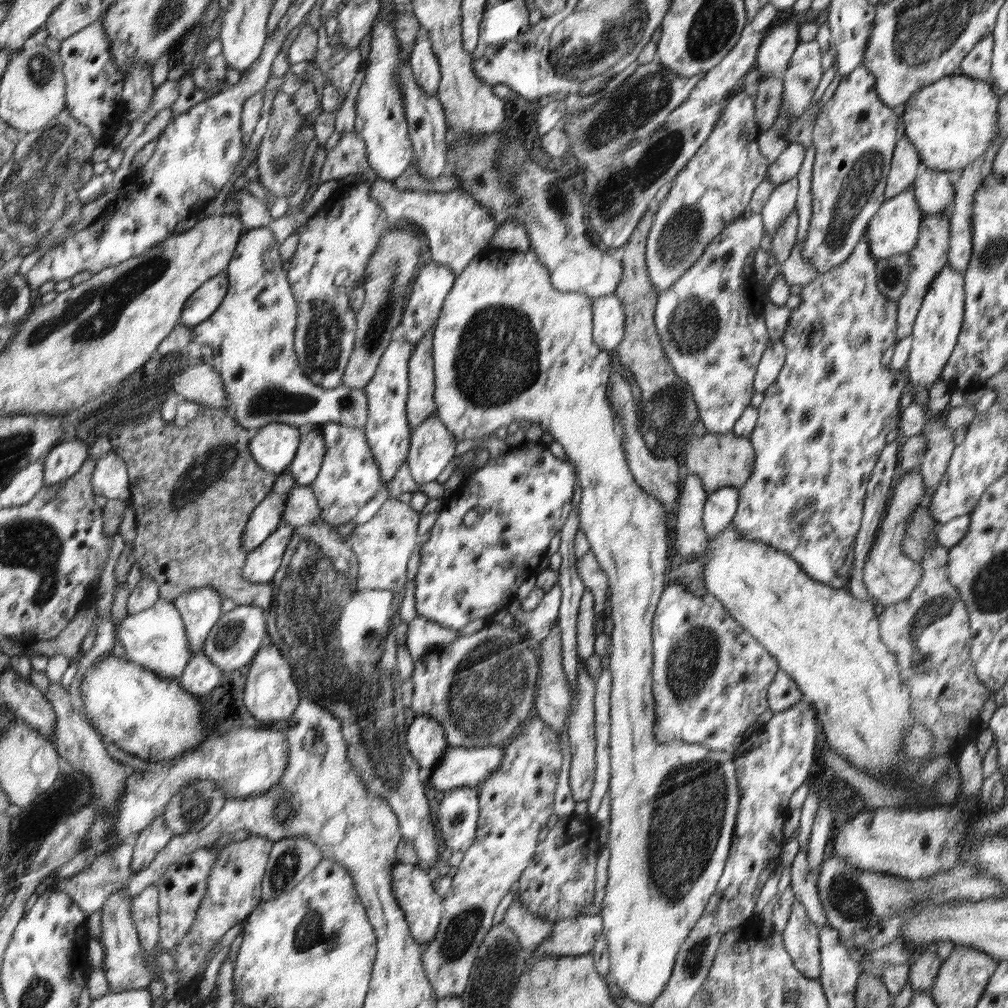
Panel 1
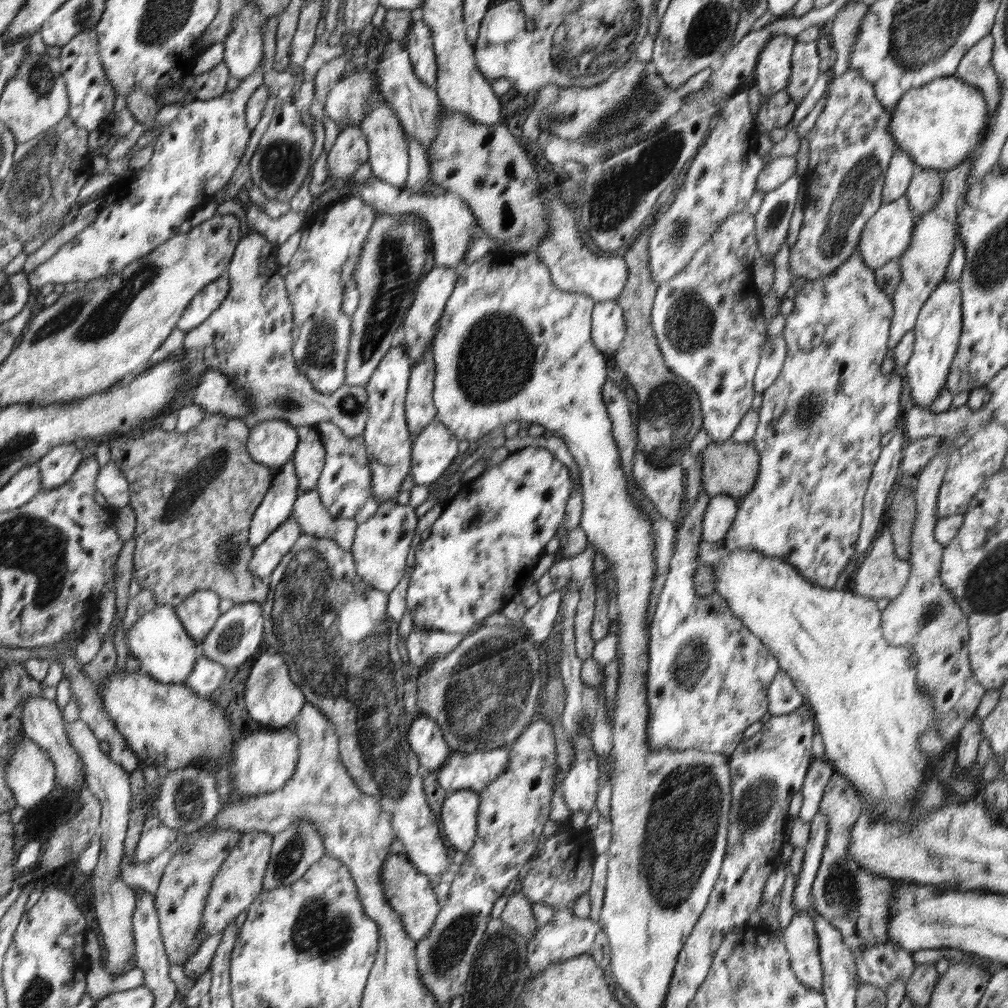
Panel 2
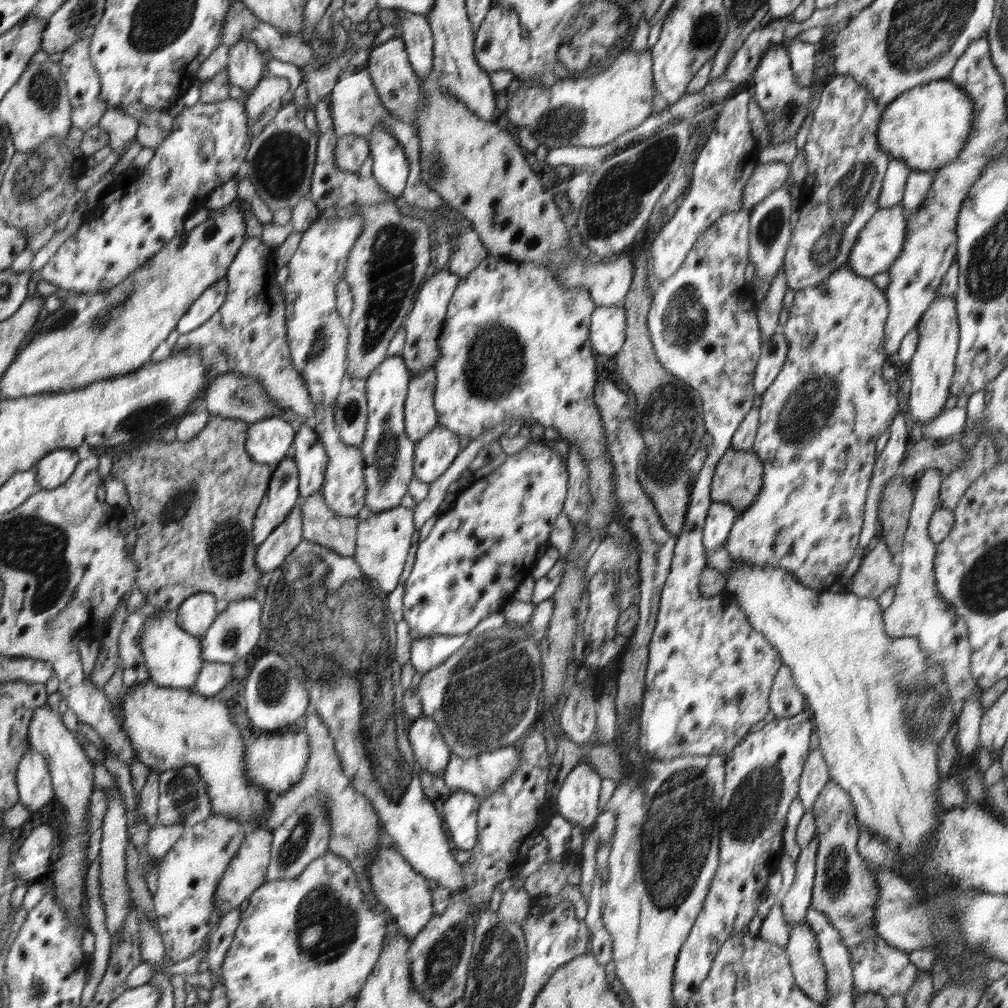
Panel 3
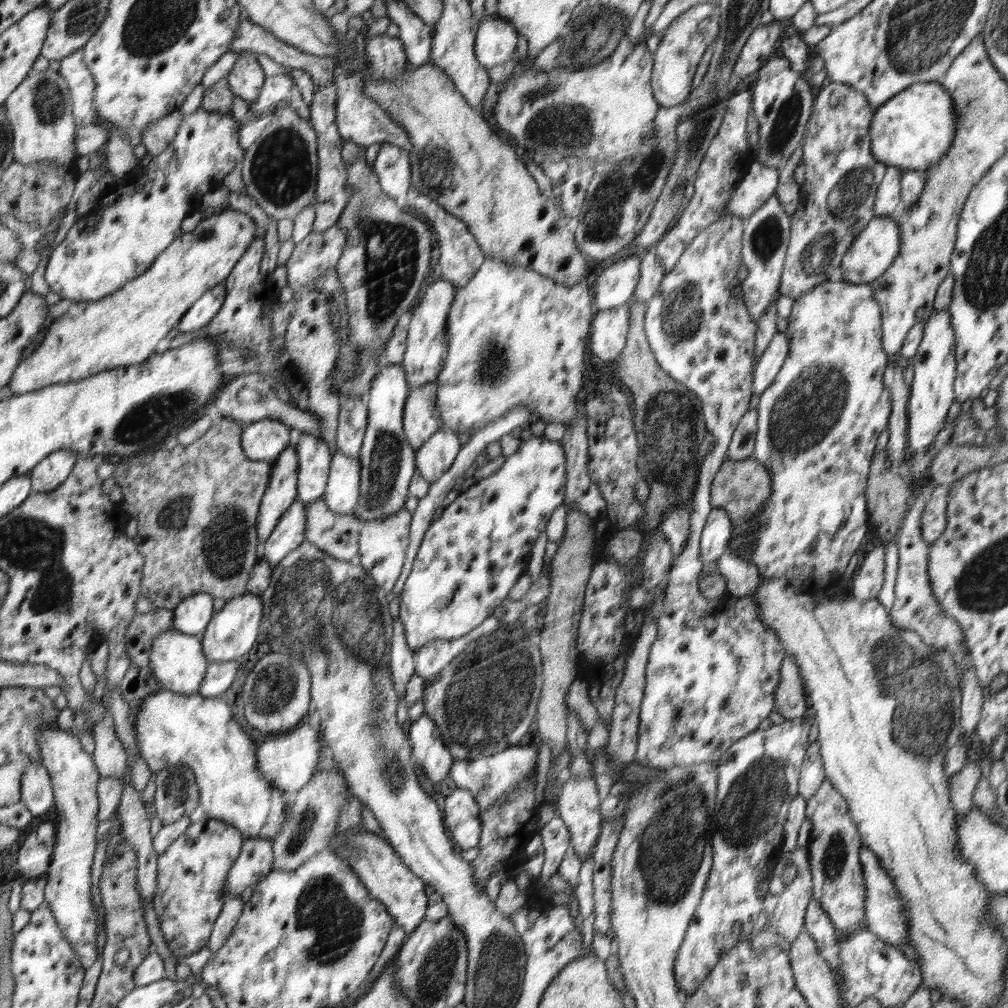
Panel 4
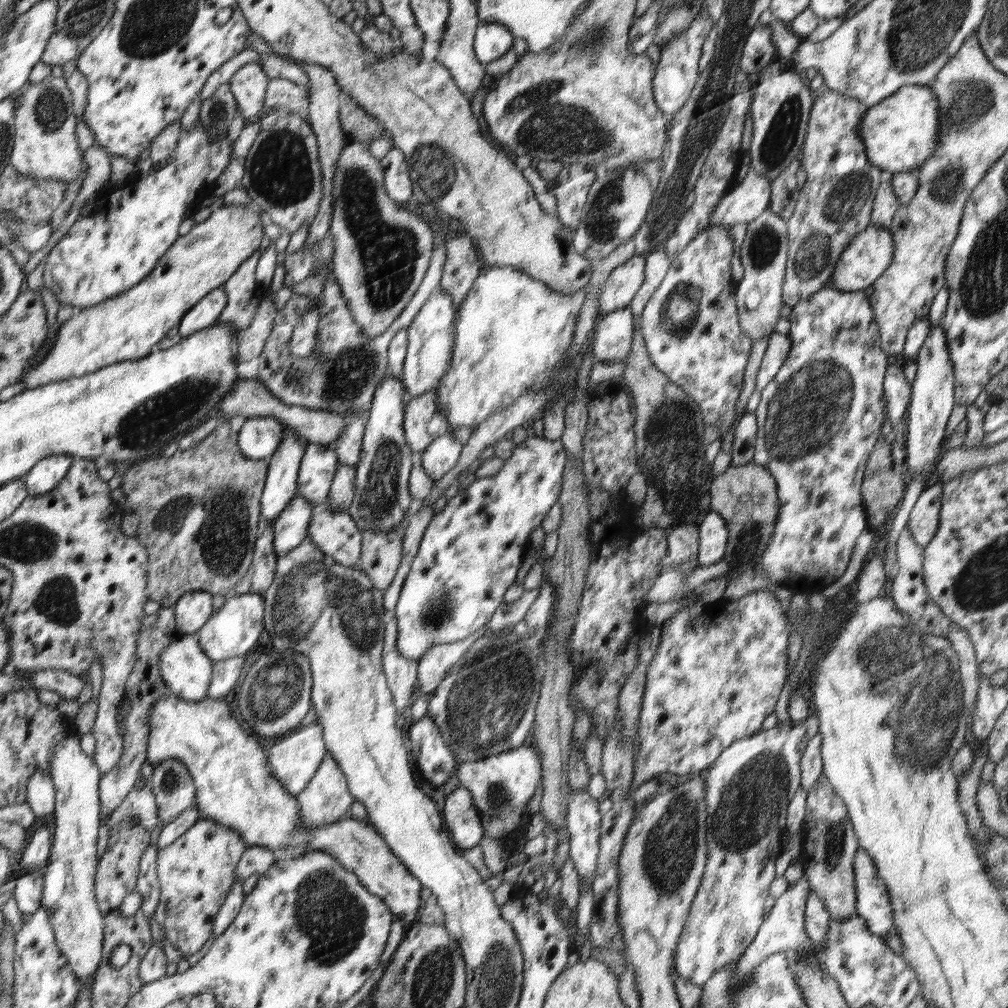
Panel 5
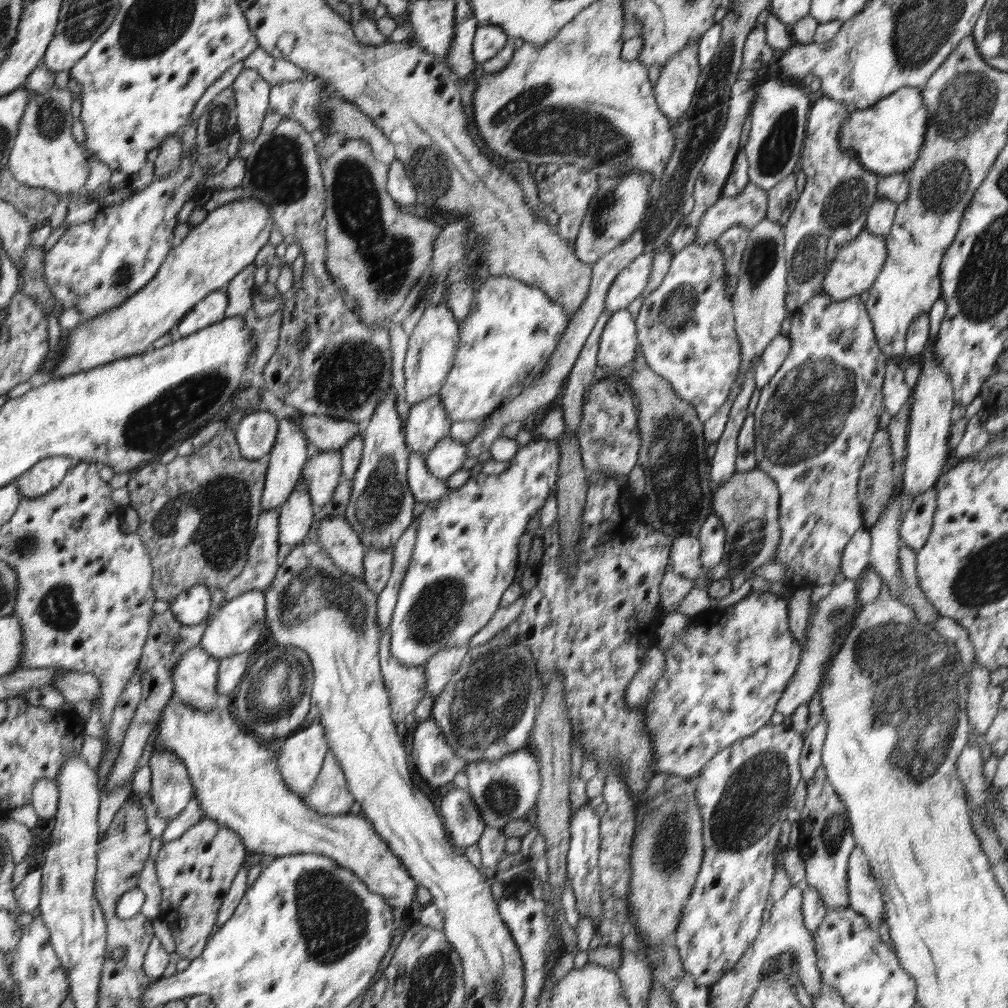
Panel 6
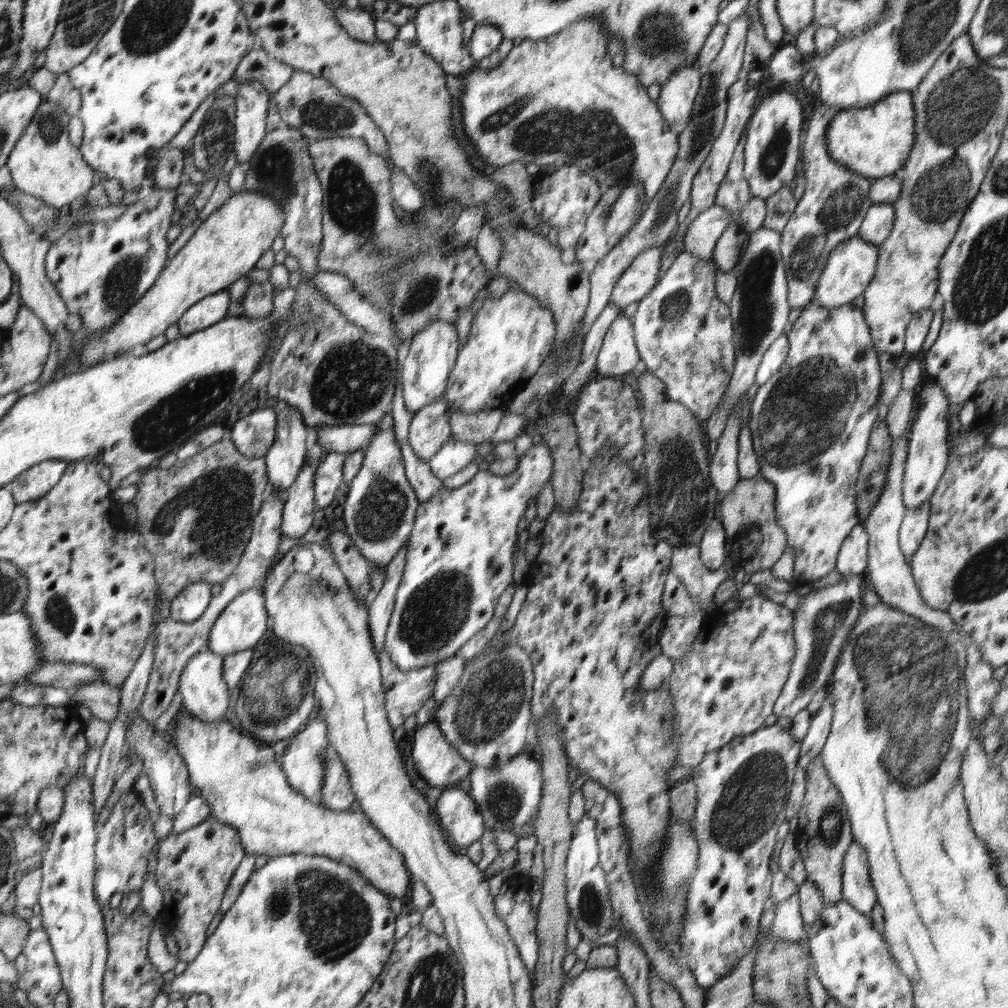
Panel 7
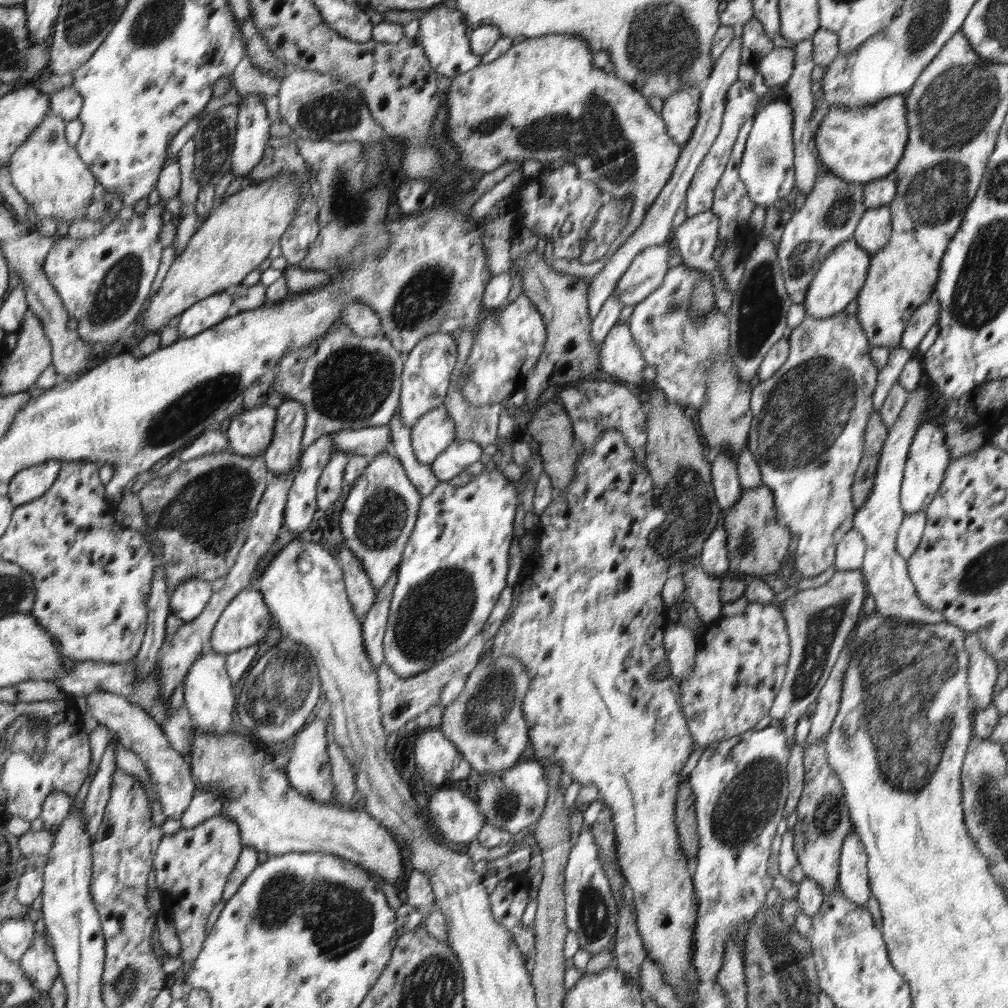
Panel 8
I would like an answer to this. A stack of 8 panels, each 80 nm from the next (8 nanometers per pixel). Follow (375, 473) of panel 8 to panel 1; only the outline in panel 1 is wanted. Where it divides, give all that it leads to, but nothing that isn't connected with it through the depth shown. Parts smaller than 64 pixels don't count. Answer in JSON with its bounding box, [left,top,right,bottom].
[363,338,414,484]

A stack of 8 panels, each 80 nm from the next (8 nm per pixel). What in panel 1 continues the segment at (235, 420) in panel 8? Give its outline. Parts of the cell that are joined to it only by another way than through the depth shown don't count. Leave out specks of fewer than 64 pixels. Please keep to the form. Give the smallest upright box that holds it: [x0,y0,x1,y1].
[250,422,301,475]

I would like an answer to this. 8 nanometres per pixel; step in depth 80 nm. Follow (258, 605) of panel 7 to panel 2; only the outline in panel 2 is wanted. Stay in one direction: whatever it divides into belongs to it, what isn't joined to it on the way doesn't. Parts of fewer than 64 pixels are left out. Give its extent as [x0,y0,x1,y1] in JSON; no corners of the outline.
[202,602,262,670]

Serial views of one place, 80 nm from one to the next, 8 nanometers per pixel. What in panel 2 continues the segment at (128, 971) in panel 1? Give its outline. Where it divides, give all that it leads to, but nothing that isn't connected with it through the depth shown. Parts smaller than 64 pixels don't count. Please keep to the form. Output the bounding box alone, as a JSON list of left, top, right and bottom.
[66,719,135,978]

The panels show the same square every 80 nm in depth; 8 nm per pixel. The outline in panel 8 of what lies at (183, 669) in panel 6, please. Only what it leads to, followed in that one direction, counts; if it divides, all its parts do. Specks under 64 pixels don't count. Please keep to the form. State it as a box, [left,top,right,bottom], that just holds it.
[184,651,234,736]

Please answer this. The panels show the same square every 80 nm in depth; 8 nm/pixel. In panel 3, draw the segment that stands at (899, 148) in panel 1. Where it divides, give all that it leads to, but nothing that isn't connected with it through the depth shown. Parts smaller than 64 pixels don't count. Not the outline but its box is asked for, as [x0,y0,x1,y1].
[878,158,912,210]

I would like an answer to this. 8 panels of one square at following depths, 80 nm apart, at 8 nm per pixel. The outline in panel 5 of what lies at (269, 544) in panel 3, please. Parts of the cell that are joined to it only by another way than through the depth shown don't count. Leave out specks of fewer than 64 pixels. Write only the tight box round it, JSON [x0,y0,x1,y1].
[272,494,312,559]

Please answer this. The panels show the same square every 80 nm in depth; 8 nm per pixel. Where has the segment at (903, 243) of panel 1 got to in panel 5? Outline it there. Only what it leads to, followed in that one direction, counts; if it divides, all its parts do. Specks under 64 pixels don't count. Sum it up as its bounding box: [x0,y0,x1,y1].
[828,224,894,292]

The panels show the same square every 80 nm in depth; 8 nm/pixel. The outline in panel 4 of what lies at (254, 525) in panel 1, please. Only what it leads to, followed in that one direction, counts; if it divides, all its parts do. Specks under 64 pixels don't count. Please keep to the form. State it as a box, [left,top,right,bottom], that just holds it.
[258,439,299,544]

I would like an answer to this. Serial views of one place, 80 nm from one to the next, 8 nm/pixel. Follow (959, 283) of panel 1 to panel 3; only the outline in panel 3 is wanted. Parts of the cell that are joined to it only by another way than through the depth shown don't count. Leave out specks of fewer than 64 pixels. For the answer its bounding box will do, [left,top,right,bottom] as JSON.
[903,294,959,422]

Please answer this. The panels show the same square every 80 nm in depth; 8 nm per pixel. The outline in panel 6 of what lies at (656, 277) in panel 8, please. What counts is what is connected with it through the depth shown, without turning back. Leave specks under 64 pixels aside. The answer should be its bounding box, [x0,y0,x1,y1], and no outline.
[605,250,653,313]

